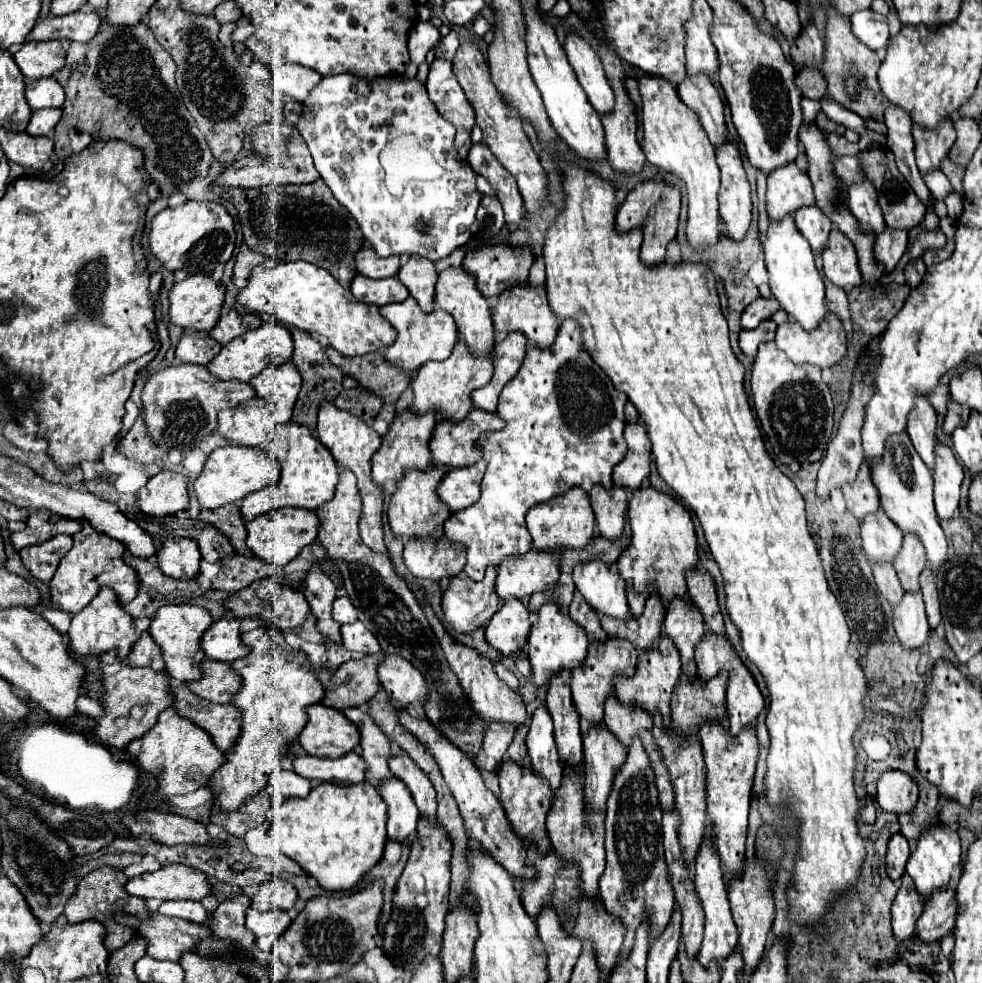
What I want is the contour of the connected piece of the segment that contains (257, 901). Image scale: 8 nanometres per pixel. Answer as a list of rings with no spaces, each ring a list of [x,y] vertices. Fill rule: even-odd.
[[[272,879],[260,885],[258,893],[252,897],[252,909],[270,911],[270,909],[292,909],[296,905],[298,893],[296,887],[284,879]]]

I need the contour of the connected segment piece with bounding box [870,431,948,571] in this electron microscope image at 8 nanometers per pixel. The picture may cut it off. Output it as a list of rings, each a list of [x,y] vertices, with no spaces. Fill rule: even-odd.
[[[906,431],[900,435],[890,435],[888,443],[884,445],[884,455],[872,463],[872,481],[880,491],[880,505],[886,511],[886,515],[904,531],[904,533],[918,533],[922,539],[922,545],[928,553],[928,565],[932,571],[938,571],[938,567],[948,557],[948,545],[944,531],[938,523],[934,501],[932,501],[932,471],[924,465],[920,455],[916,455],[916,449],[912,447],[912,441]]]

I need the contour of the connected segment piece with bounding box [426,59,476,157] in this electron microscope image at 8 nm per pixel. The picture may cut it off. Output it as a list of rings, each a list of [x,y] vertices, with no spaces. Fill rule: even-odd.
[[[434,59],[430,65],[430,73],[426,79],[426,89],[432,99],[432,103],[438,107],[438,111],[456,125],[456,149],[462,157],[472,147],[470,131],[476,125],[472,105],[468,103],[454,71],[452,61],[448,59]]]

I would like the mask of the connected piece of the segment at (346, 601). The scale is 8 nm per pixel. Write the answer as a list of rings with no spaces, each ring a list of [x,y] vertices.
[[[338,597],[336,601],[334,601],[334,611],[332,611],[332,615],[334,615],[334,619],[340,623],[340,625],[344,625],[344,623],[354,623],[358,617],[356,617],[356,609],[354,609],[354,605],[352,605],[352,601],[350,601],[350,597]]]

